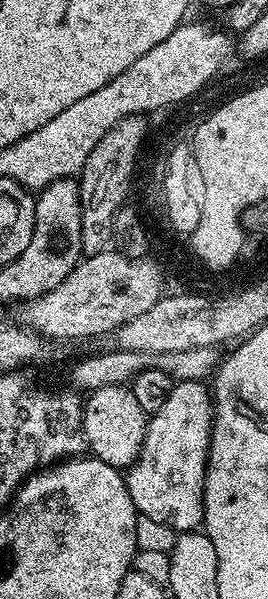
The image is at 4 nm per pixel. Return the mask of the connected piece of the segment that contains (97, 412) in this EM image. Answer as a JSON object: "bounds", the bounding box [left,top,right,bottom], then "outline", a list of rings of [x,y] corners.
{"bounds":[81,386,147,469],"outline":[[[128,386],[101,387],[84,400],[81,416],[81,431],[92,458],[103,461],[118,469],[132,467],[137,455],[141,452],[147,416],[139,409],[132,390]]]}

